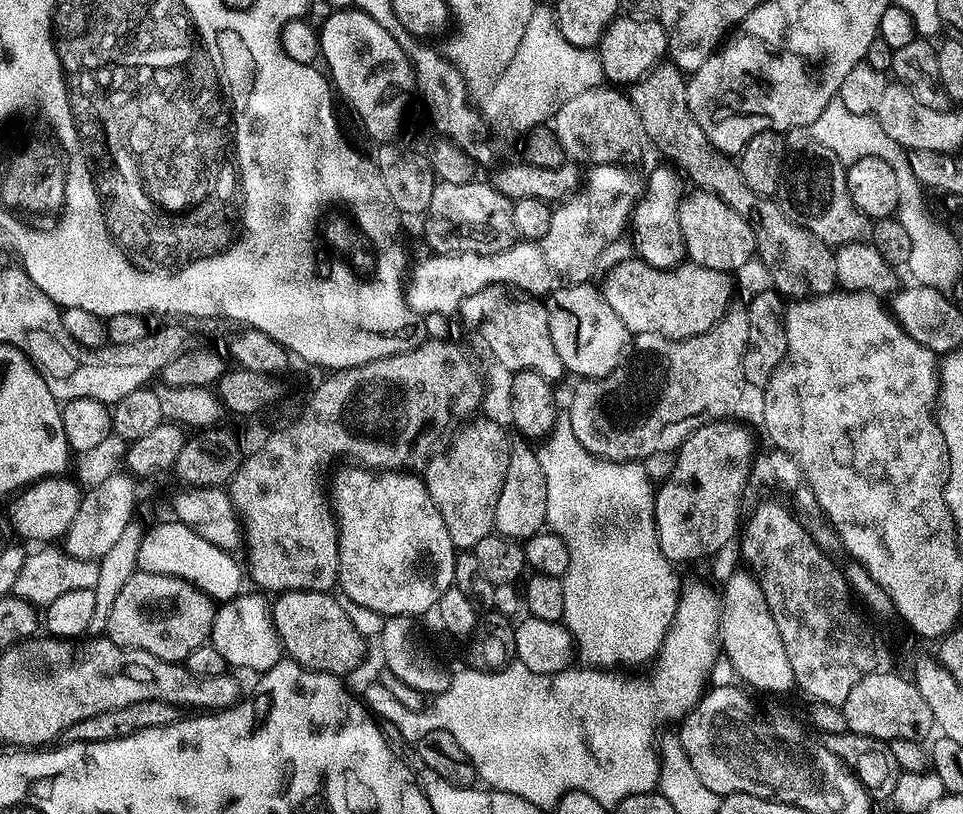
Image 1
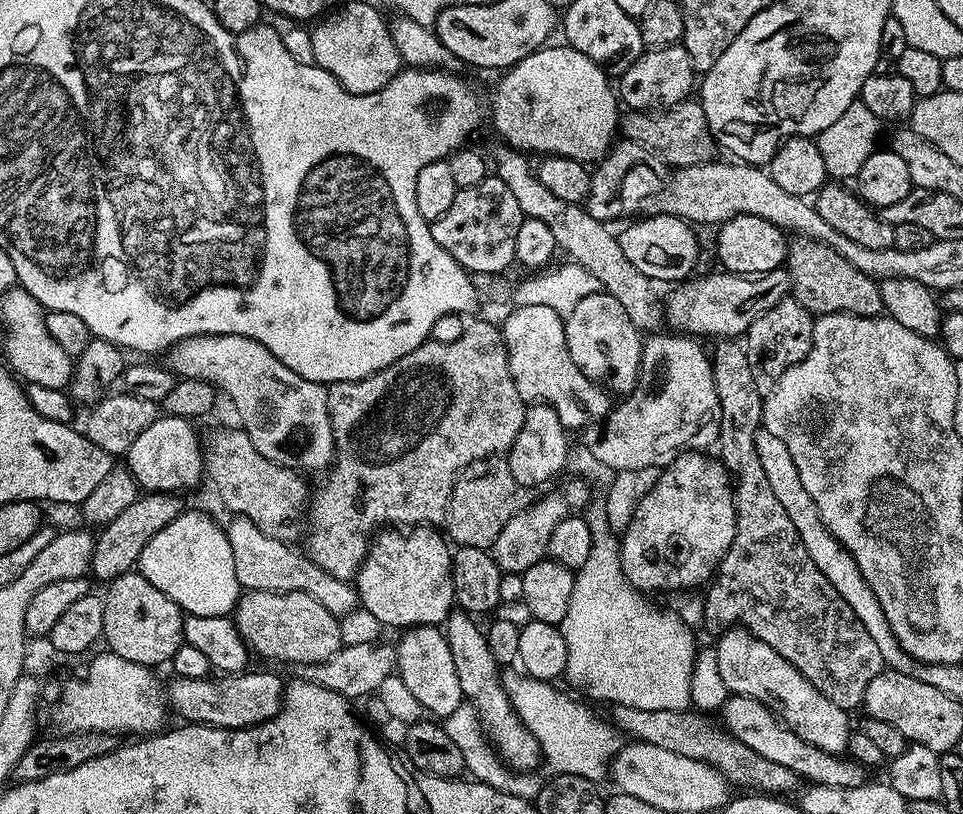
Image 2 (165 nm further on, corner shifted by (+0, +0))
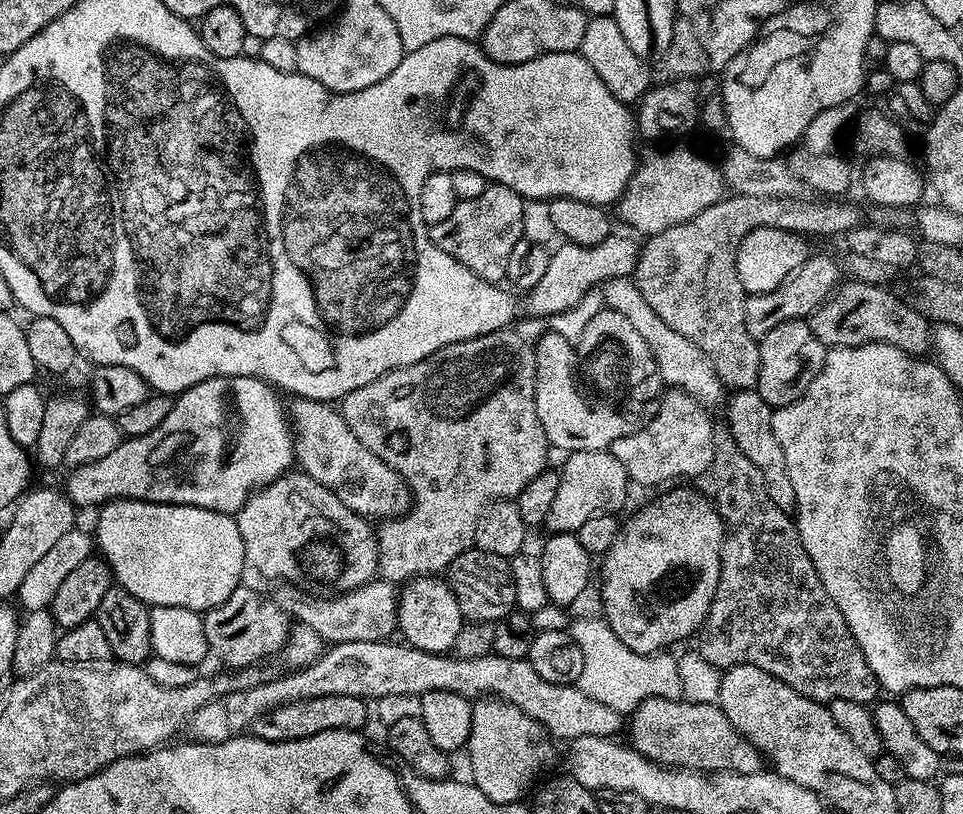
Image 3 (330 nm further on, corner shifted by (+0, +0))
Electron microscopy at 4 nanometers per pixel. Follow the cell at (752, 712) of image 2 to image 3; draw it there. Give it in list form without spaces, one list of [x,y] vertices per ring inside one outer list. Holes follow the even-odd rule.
[[[655,696],[644,700],[632,711],[626,724],[627,732],[631,748],[665,768],[754,774],[766,764],[760,751],[734,727],[716,704],[695,704],[683,698],[667,700]]]

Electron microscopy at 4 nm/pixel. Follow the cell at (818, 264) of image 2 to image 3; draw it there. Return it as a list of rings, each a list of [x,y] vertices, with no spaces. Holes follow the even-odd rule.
[[[852,278],[840,287],[807,317],[810,330],[825,346],[849,348],[863,344],[889,344],[898,346],[917,358],[929,351],[932,342],[930,321],[922,314],[910,310],[906,302],[896,293],[887,292],[887,287],[867,284]]]

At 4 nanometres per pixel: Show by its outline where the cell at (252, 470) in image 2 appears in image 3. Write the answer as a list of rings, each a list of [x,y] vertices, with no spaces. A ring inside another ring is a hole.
[[[289,470],[266,487],[256,489],[234,519],[238,534],[242,534],[247,567],[272,580],[285,580],[288,586],[332,588],[328,590],[336,594],[349,592],[367,584],[380,567],[376,535],[368,525],[371,523],[299,470]]]

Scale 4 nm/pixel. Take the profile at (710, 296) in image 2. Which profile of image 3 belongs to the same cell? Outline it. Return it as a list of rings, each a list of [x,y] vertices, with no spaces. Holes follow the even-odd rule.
[[[809,255],[808,261],[804,263],[795,274],[782,286],[778,286],[769,292],[763,292],[757,296],[749,295],[744,301],[746,310],[746,330],[757,338],[765,336],[774,326],[778,326],[787,320],[803,320],[812,315],[842,283],[840,277],[842,264],[832,256]]]

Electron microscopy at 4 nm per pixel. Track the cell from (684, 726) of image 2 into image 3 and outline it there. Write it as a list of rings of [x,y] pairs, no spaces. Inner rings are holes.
[[[387,639],[371,640],[370,642],[342,642],[332,644],[324,650],[312,664],[288,670],[285,676],[278,676],[274,680],[265,678],[258,686],[254,686],[245,692],[231,692],[214,702],[206,702],[206,706],[199,708],[186,723],[186,731],[192,736],[193,741],[201,744],[213,744],[214,742],[226,742],[230,738],[241,735],[254,721],[262,718],[270,710],[274,710],[283,704],[298,702],[306,698],[322,698],[326,694],[346,694],[358,696],[368,702],[377,702],[386,695],[408,695],[417,698],[428,691],[452,691],[456,695],[467,698],[495,698],[510,706],[517,707],[523,714],[539,722],[542,727],[557,741],[571,742],[583,736],[607,736],[615,737],[616,731],[623,729],[626,724],[625,717],[618,710],[590,698],[590,694],[582,694],[578,686],[571,684],[555,684],[546,682],[534,670],[534,666],[528,664],[527,659],[515,660],[514,658],[502,658],[495,654],[482,657],[474,657],[472,660],[457,659],[450,654],[427,652],[410,648],[403,642],[388,644]]]

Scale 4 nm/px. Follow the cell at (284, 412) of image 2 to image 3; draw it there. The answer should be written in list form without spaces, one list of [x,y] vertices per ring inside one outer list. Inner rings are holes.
[[[296,398],[293,401],[293,404],[290,404],[292,451],[299,471],[306,473],[310,478],[314,478],[322,486],[326,486],[343,504],[350,510],[354,510],[359,516],[365,518],[373,518],[372,516],[395,518],[408,511],[410,493],[404,479],[389,464],[382,462],[382,458],[378,458],[378,454],[366,450],[366,446],[362,446],[362,442],[358,442],[354,430],[350,430],[350,426],[346,426],[344,417],[331,403],[303,398]]]

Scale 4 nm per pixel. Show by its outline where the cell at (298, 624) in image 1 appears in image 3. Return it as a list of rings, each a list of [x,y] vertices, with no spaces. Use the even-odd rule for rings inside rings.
[[[241,586],[218,606],[203,613],[209,653],[229,669],[251,668],[266,656],[285,647],[290,629],[290,616],[279,603],[259,596],[252,588]]]

